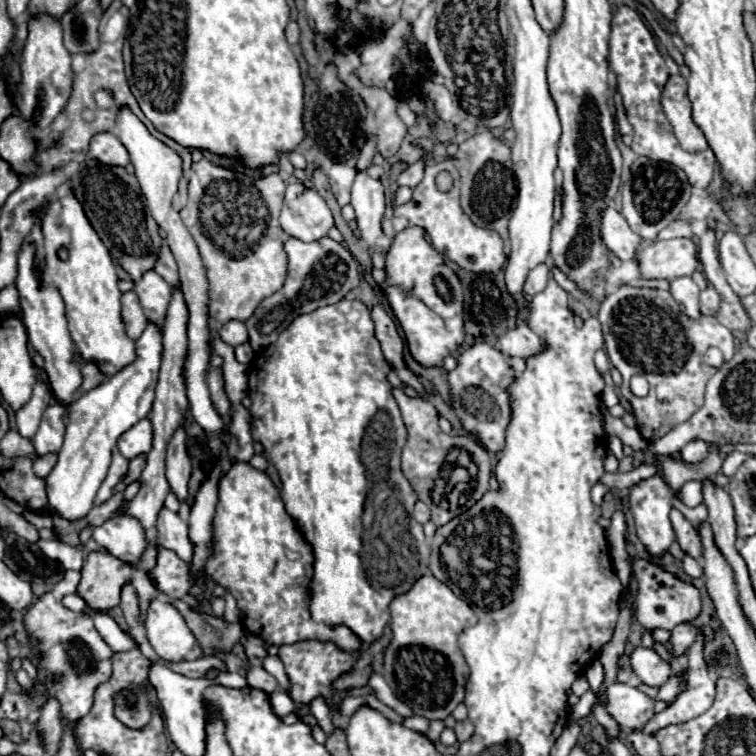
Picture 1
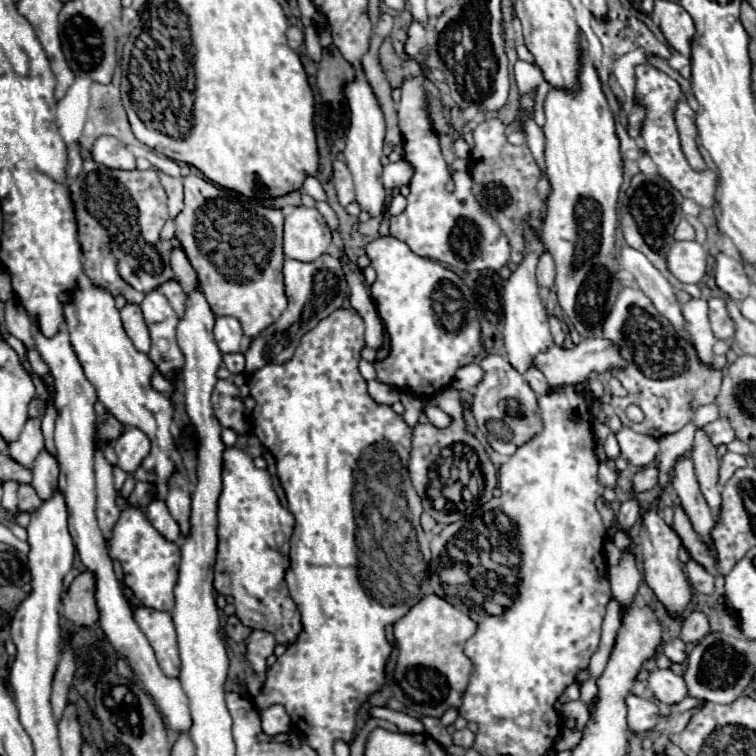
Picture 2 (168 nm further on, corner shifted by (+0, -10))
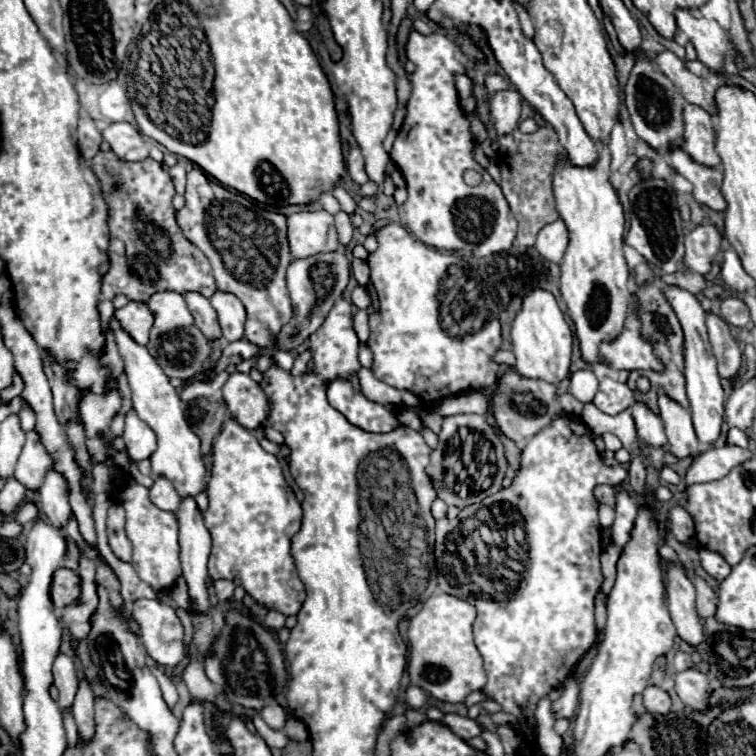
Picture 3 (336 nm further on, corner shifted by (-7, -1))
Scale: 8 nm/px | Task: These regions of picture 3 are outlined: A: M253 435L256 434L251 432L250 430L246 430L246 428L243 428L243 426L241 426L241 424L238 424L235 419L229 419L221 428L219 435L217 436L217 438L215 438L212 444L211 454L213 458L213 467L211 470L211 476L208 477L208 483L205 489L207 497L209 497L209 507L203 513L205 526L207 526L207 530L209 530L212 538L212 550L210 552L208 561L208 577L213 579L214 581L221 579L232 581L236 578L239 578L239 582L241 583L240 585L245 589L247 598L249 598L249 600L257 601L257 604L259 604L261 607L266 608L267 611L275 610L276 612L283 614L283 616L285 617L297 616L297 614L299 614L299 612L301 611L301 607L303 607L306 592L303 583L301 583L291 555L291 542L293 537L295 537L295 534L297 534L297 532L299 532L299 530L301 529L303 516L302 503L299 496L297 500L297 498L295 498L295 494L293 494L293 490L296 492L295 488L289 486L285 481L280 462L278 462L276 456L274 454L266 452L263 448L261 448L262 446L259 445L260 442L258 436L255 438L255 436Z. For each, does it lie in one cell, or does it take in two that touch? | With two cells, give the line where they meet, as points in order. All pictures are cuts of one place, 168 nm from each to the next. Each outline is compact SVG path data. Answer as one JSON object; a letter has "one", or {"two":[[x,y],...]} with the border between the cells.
{"A":"one"}

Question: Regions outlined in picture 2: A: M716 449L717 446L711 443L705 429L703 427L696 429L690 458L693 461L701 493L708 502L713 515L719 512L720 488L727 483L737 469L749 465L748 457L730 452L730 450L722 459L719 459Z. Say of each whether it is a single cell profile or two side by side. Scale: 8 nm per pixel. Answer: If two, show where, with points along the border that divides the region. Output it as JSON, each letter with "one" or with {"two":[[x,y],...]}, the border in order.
{"A":{"two":[[719,459],[717,476],[719,488]]}}

